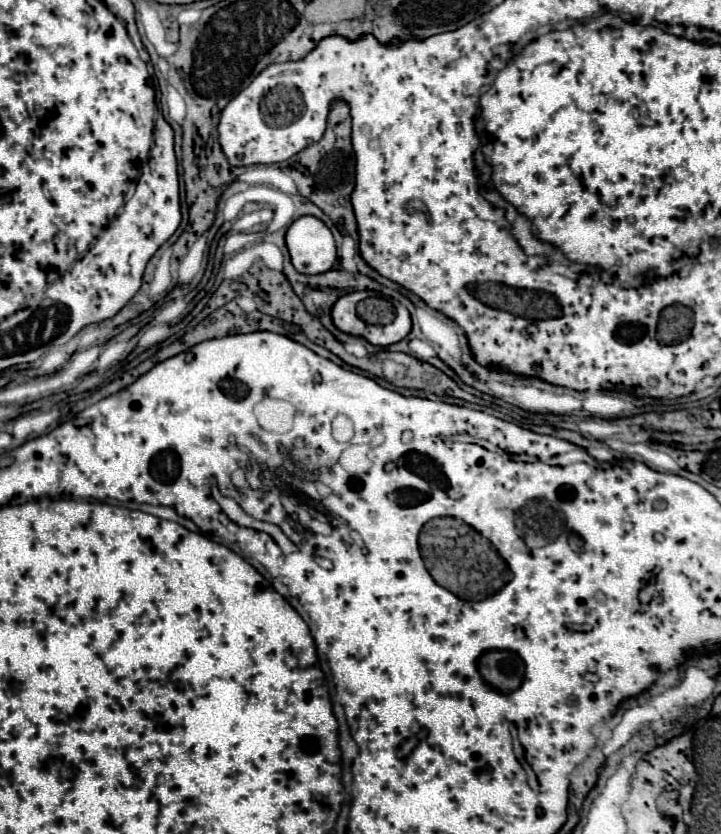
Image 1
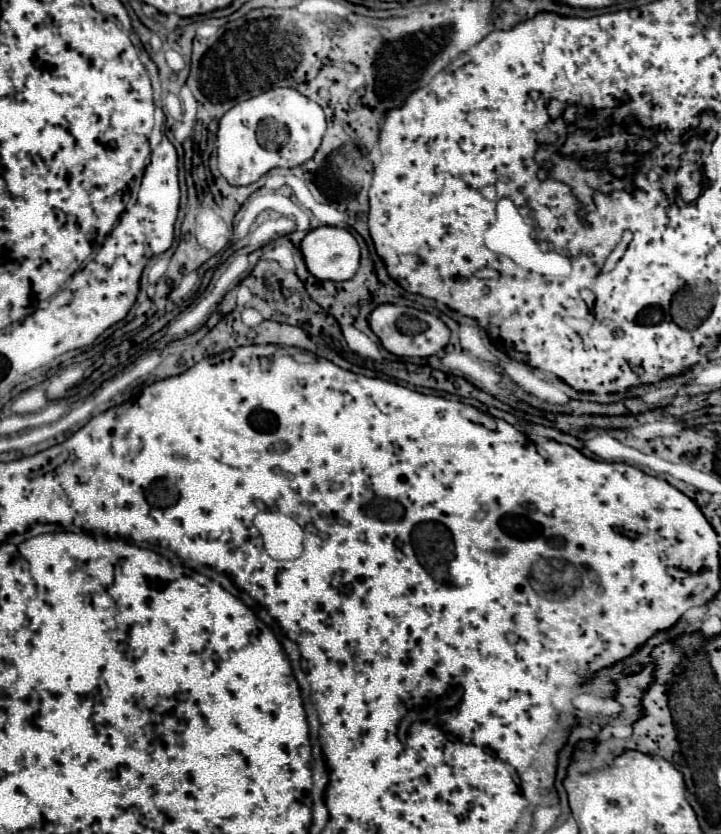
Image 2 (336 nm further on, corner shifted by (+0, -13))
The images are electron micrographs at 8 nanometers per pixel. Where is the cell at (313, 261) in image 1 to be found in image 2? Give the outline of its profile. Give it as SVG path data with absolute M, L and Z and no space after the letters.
M317 227L303 237L299 249L303 253L307 271L321 281L347 281L357 273L361 251L359 251L359 245L357 245L355 237L345 229Z

